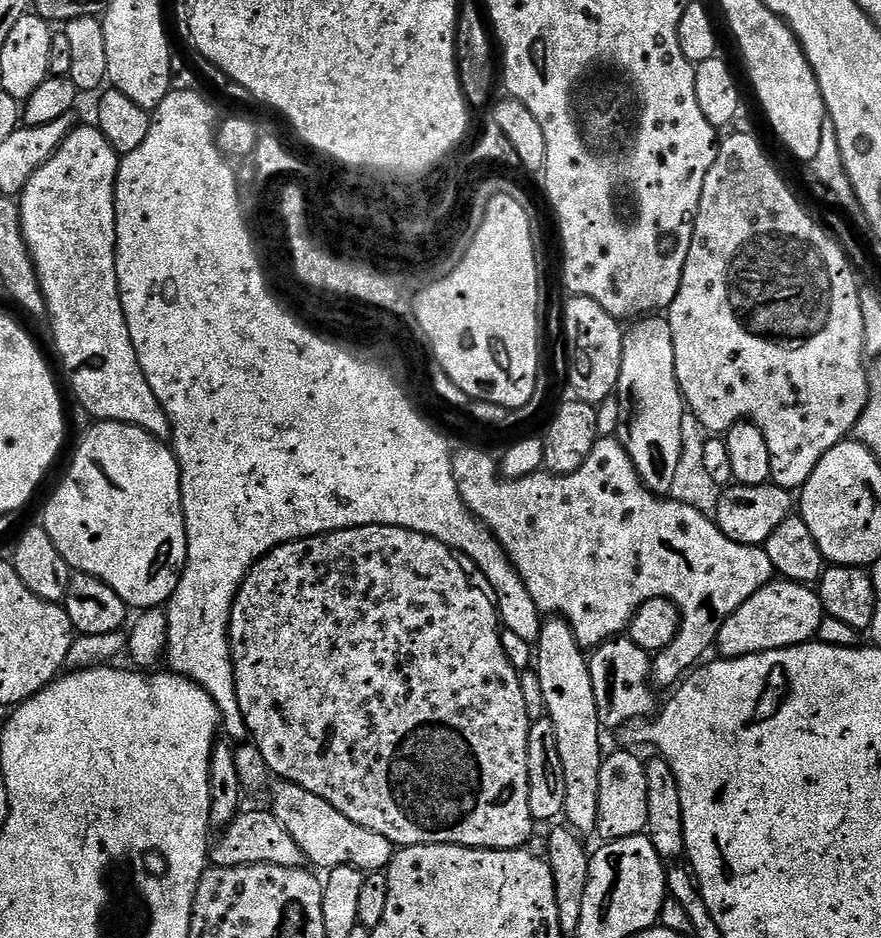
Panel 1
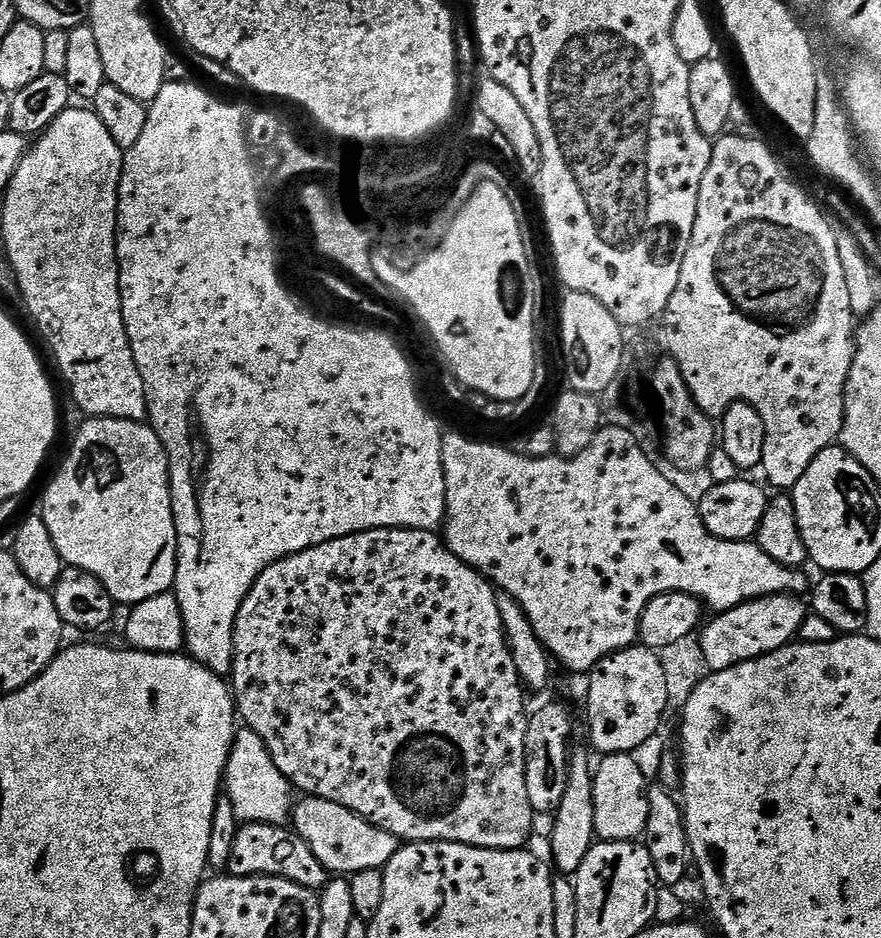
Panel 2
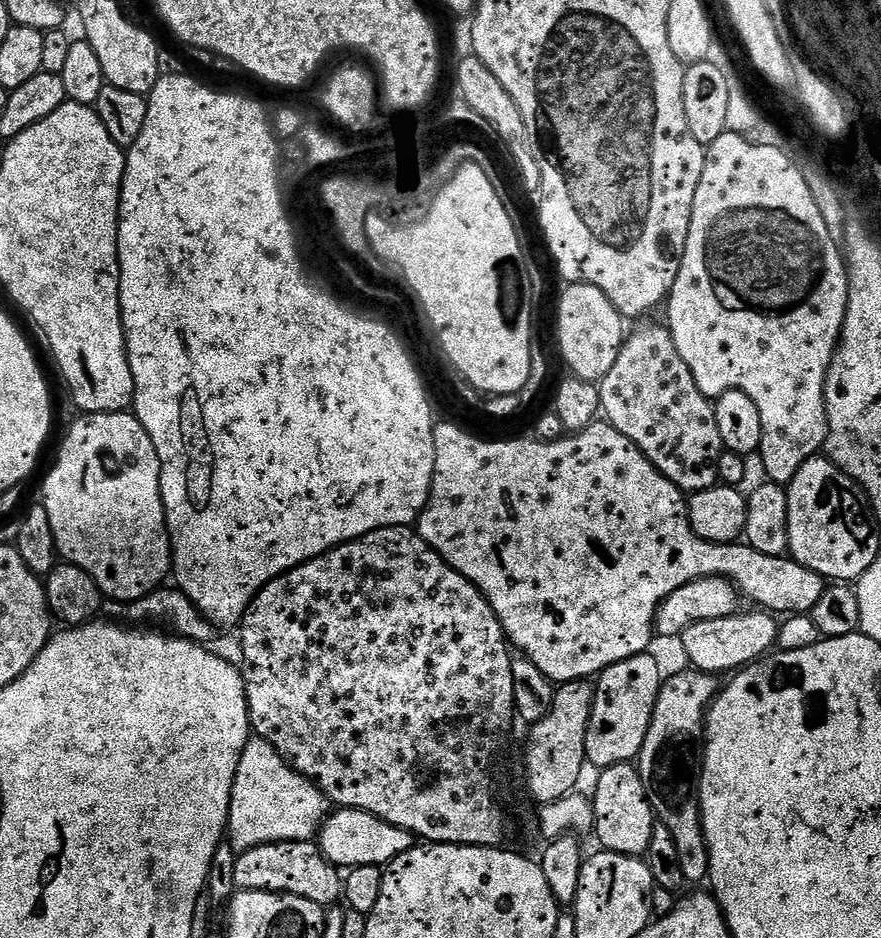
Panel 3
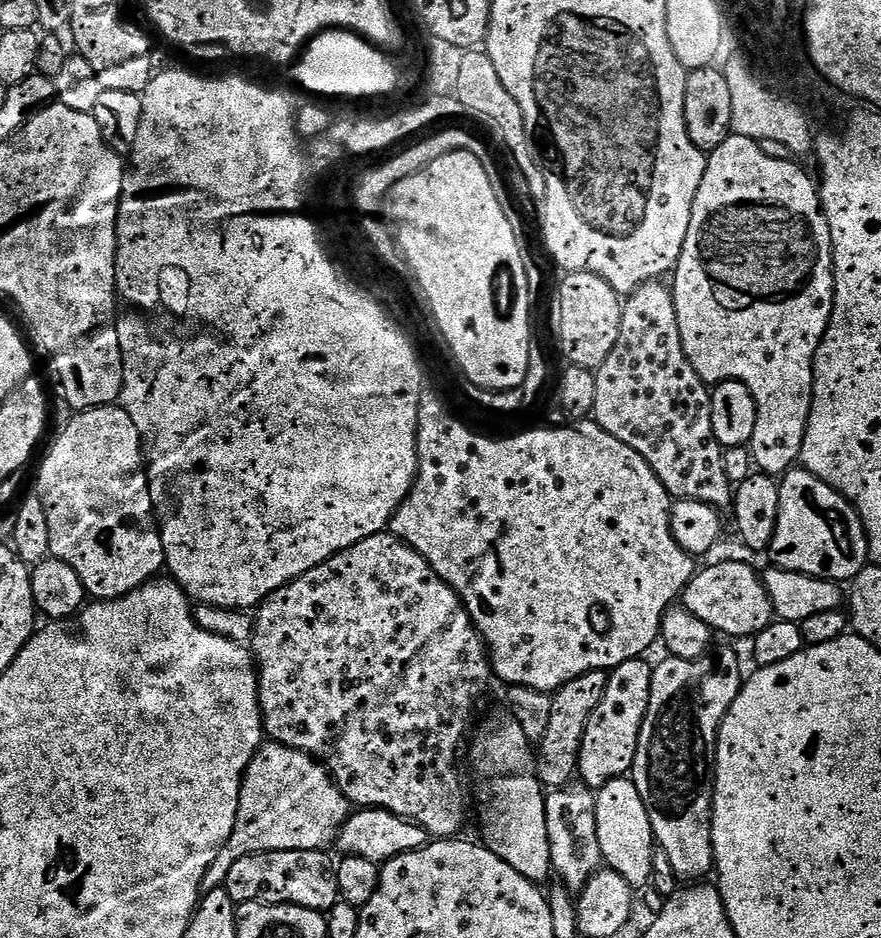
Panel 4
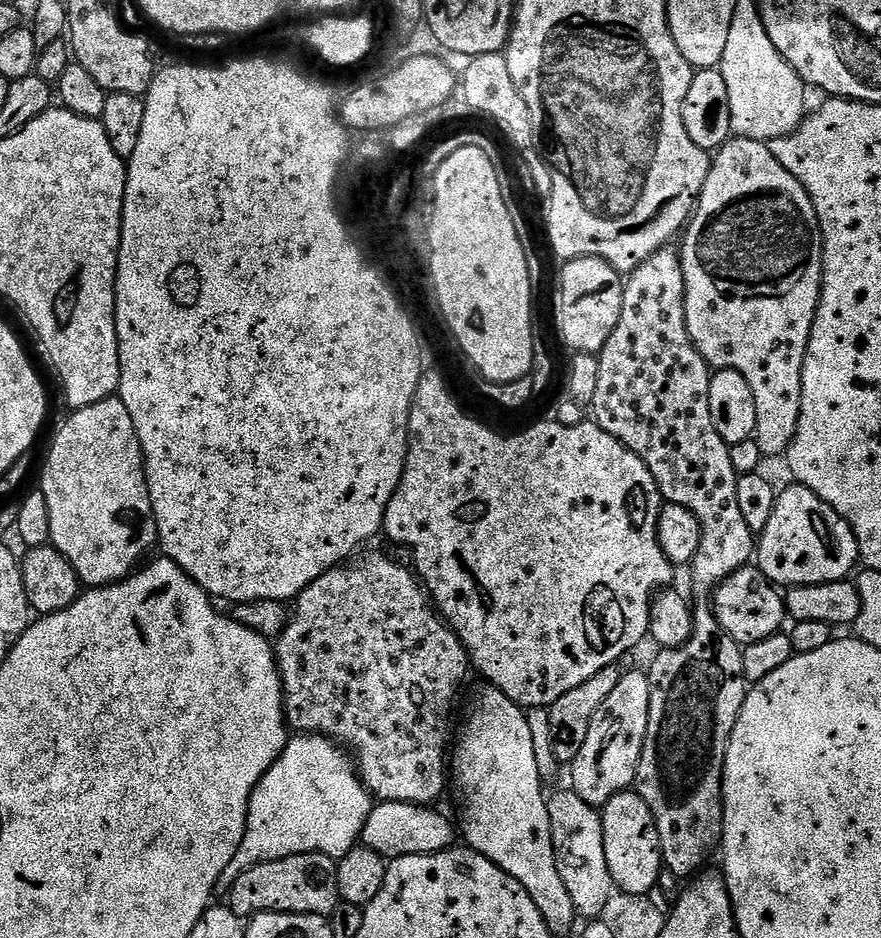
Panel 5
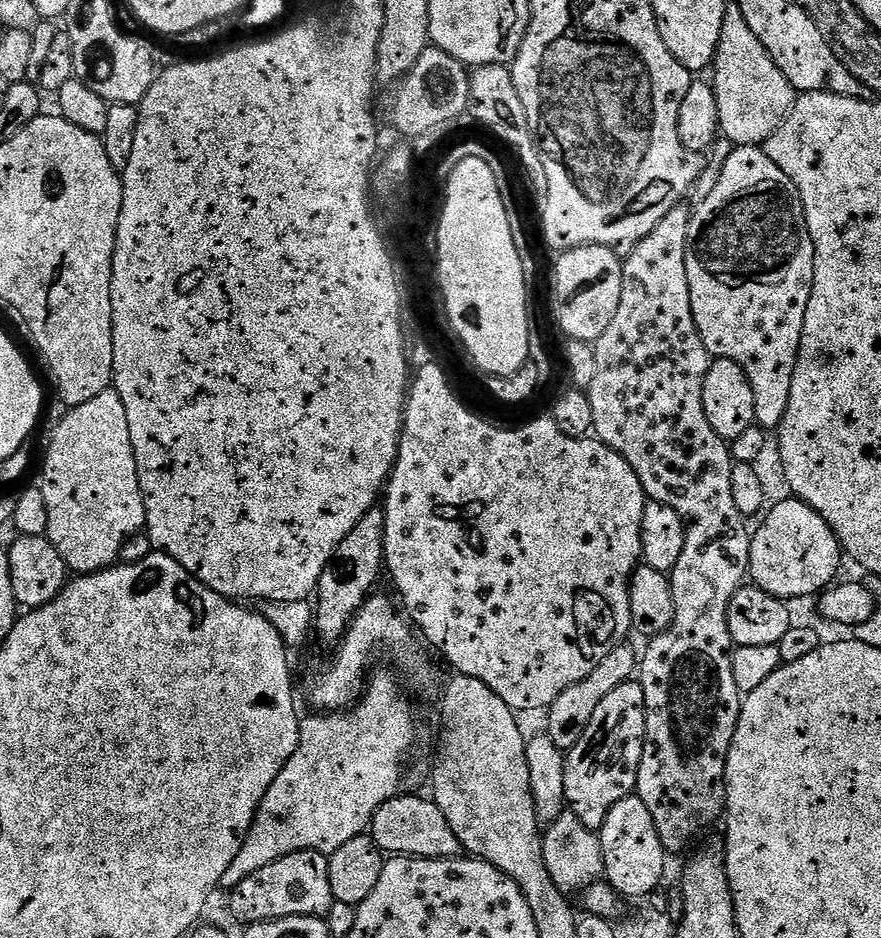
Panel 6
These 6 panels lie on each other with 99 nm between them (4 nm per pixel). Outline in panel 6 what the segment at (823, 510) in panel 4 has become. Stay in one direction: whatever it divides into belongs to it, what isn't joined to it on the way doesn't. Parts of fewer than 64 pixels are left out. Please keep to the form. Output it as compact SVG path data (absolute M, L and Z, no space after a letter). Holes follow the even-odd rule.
M787 499L778 501L773 508L771 505L763 513L761 524L751 533L748 574L751 583L766 590L766 594L793 602L799 596L815 597L823 593L837 579L842 549L830 526L813 508L801 500Z

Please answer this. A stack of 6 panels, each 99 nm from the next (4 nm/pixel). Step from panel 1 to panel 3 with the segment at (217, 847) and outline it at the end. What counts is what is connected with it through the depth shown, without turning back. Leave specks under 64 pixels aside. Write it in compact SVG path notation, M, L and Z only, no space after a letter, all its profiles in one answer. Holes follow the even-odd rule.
M311 840L274 842L239 853L234 862L234 882L242 892L262 890L294 894L298 898L310 898L310 902L321 906L339 905L344 894L341 869L320 853L319 843Z

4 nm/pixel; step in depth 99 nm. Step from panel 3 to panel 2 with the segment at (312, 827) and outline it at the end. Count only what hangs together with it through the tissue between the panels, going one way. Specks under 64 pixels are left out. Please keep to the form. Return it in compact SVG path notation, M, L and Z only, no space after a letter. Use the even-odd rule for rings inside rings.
M247 726L236 729L228 765L224 771L223 787L234 806L234 814L244 824L289 823L294 807L294 789L291 782L274 766L262 738ZM293 795L293 796L292 796Z

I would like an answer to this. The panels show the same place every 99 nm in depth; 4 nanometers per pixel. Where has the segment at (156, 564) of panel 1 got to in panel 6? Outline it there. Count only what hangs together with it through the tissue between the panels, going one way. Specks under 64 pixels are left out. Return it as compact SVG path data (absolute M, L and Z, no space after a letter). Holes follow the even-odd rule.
M115 387L107 388L77 408L68 408L65 413L52 432L38 480L42 498L46 498L47 538L73 573L100 572L121 559L120 551L131 536L145 531L146 502L140 489L134 442L130 442L130 422L126 422L126 406L122 406L122 398L118 398Z

